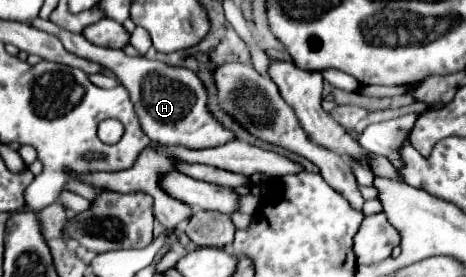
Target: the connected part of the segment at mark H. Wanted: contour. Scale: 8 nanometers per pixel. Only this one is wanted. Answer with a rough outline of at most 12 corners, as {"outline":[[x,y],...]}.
{"outline":[[40,17],[64,49],[104,65],[160,145],[236,139],[192,69],[92,45]]}

